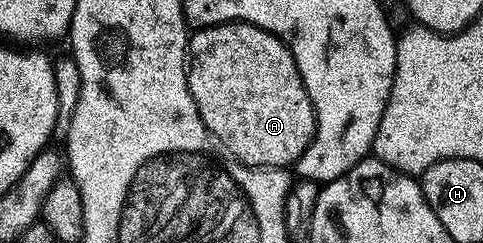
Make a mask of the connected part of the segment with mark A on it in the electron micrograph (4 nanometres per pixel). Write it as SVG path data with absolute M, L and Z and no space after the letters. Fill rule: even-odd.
M229 22L197 27L191 33L188 50L188 89L200 121L221 149L249 168L295 165L316 133L316 111L287 43L256 24Z

